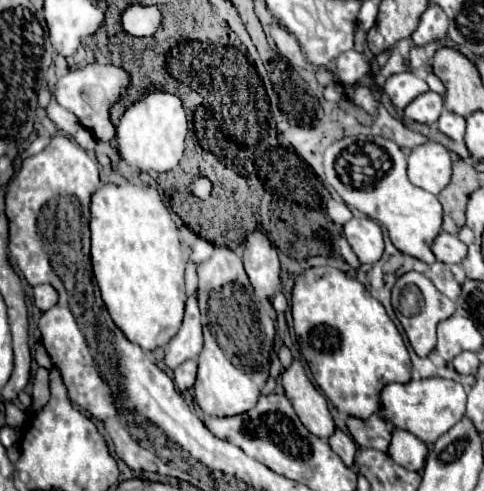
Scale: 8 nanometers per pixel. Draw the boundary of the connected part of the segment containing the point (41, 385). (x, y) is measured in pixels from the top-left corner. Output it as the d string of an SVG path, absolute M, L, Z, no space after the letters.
M38 368L34 382L32 382L32 412L38 412L48 400L50 400L50 386L48 386L48 370L46 368Z

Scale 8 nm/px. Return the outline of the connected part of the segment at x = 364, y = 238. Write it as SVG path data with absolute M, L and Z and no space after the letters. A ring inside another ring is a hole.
M352 218L344 224L344 236L358 256L360 264L374 264L384 252L382 230L372 218Z

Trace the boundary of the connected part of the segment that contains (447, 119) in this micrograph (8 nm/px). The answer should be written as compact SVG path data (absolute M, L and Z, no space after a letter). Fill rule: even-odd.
M444 110L440 120L438 120L438 130L444 132L446 136L450 136L456 142L464 140L464 130L466 130L466 120L454 112Z

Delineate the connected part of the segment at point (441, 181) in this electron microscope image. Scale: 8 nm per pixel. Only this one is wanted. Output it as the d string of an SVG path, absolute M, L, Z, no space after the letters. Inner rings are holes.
M428 140L426 144L412 150L408 156L408 178L414 186L424 188L432 194L442 192L452 176L452 158L450 152Z

